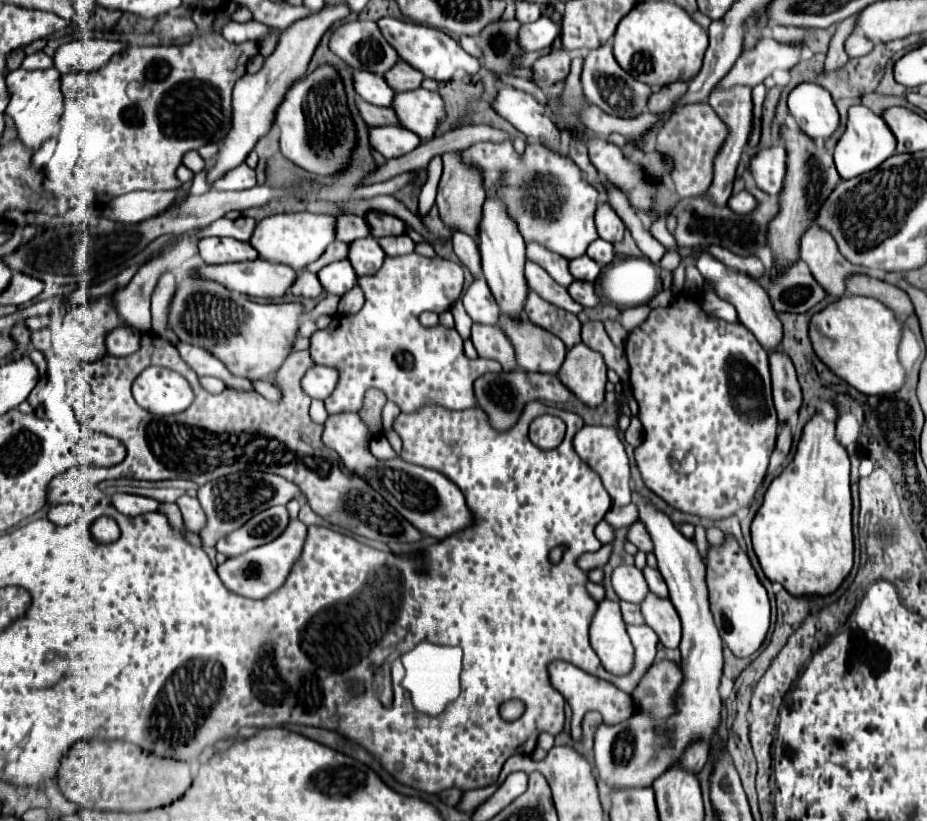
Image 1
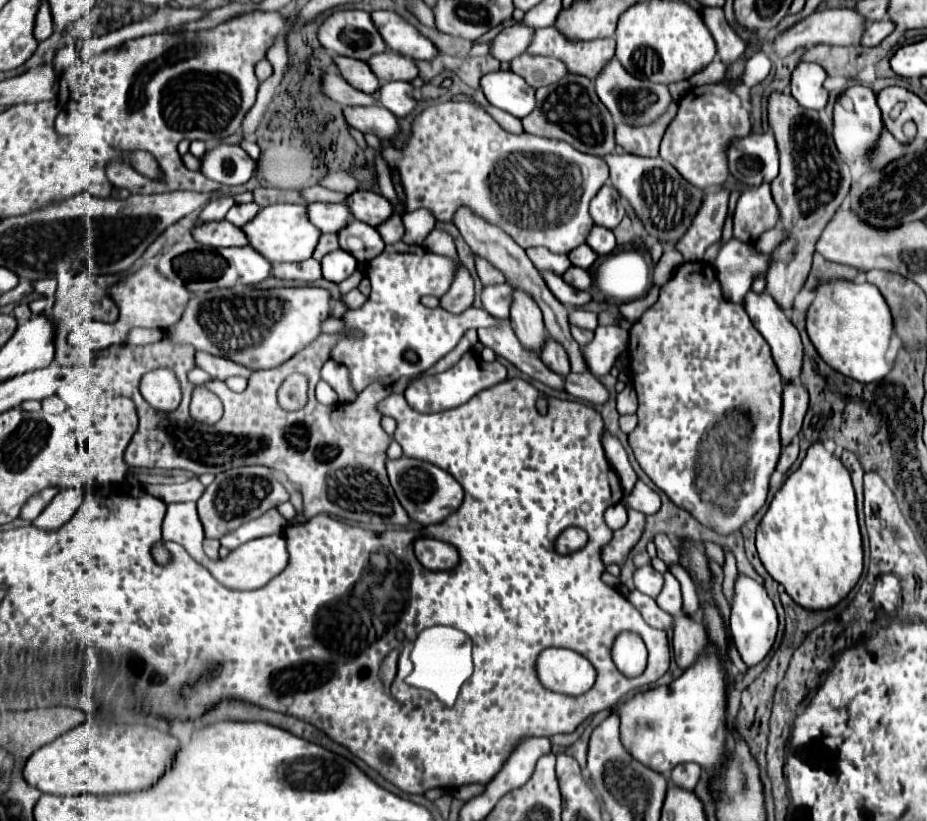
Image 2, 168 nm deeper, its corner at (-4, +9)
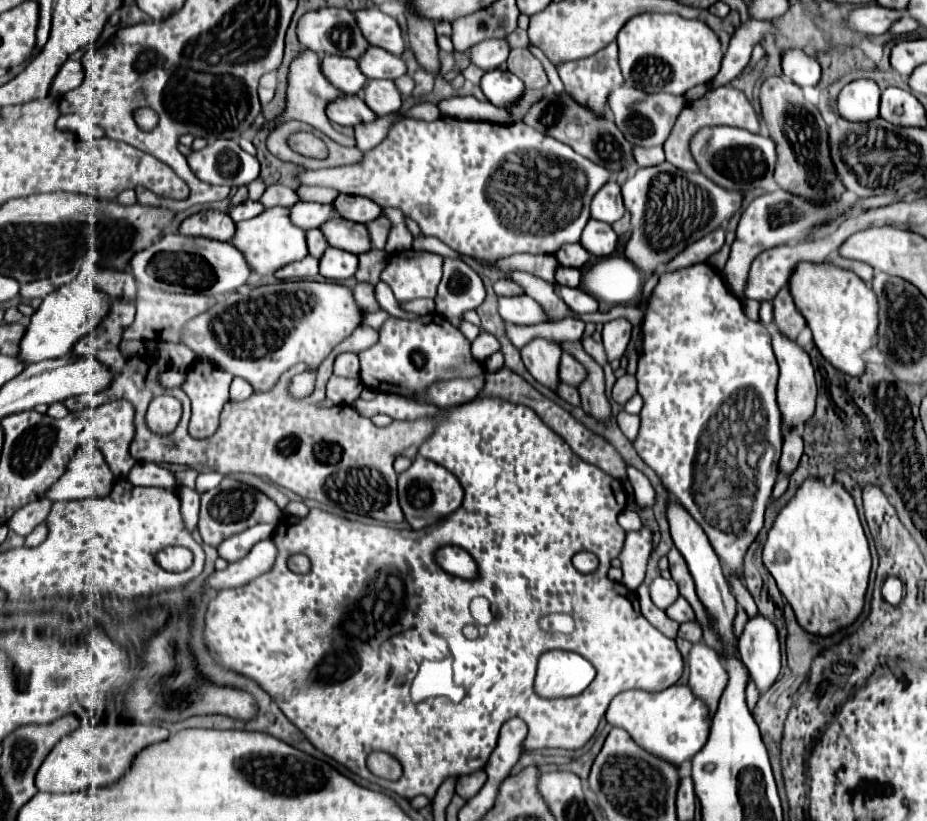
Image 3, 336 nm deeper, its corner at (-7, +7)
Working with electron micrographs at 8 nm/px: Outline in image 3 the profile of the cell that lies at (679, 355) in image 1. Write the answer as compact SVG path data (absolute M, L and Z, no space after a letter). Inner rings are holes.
M699 263L699 265L685 267L685 269L677 269L673 273L661 273L659 283L653 289L653 297L649 301L649 307L645 311L645 319L643 319L641 331L643 331L643 349L641 349L641 355L639 355L639 367L637 367L637 375L635 377L637 377L637 393L641 397L645 397L645 407L639 413L641 427L639 427L637 439L633 441L635 451L657 473L657 477L661 479L663 487L671 493L671 497L675 497L675 501L679 501L679 505L683 505L689 511L689 515L703 527L703 531L709 537L715 553L727 565L727 571L737 573L743 567L743 555L745 555L747 547L755 541L757 533L763 527L763 513L765 513L765 507L767 507L769 497L771 497L771 489L773 489L777 473L779 473L779 457L781 457L781 443L783 443L783 435L781 435L781 423L783 423L783 419L781 419L781 411L779 411L777 397L775 397L779 367L777 367L777 359L775 359L773 349L771 349L769 327L765 323L761 323L761 321L751 321L743 313L741 301L735 295L729 293L729 289L727 289L725 281L721 279L721 275L713 267L709 267L707 263ZM707 457L709 457L709 469L713 467L713 463L721 465L721 461L723 461L723 465L727 461L735 465L733 469L727 469L727 467L723 467L723 469L717 467L715 469L717 477L727 477L729 475L721 483L723 491L719 491L719 493L723 493L723 495L707 495L707 483L705 483L707 481L707 471L701 471L701 467L707 467Z

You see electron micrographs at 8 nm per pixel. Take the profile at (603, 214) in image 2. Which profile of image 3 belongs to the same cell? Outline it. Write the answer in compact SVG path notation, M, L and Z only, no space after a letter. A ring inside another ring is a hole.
M609 181L599 191L597 197L593 197L591 205L591 217L603 223L615 223L625 215L625 206L619 183Z

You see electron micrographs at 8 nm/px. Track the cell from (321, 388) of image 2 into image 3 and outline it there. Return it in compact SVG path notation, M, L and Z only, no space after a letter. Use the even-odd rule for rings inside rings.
M333 375L327 383L327 399L331 399L335 405L353 405L361 391L363 383L359 379L345 379Z

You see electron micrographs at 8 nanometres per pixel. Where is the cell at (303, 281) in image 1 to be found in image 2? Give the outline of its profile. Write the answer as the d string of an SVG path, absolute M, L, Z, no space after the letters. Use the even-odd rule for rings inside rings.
M306 259L300 263L280 263L272 265L272 275L280 279L296 279L296 281L316 281L322 277L320 273L320 263L316 259Z

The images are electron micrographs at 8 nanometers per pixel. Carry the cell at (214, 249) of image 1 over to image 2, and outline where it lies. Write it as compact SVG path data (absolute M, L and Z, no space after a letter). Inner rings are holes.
M226 219L208 221L208 223L202 223L202 225L194 227L192 237L198 243L210 245L210 247L242 247L242 245L248 245L248 239L246 239L244 231L236 225L232 225Z

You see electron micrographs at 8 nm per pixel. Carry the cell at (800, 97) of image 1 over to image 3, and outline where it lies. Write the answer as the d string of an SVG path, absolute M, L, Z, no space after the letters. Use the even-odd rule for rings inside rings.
M791 49L783 55L783 73L799 87L817 87L821 81L821 65L817 59L799 49Z

